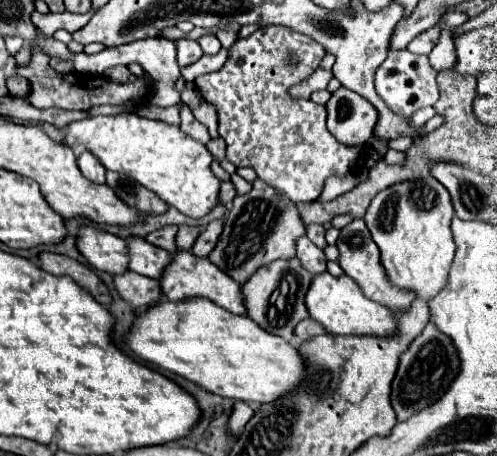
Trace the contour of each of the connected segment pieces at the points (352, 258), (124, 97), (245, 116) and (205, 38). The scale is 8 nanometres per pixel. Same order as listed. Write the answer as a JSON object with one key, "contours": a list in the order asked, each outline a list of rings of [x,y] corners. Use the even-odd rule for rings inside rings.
{"contours":[[[[354,219],[350,225],[346,225],[342,229],[336,245],[340,249],[340,259],[338,259],[340,267],[344,269],[346,275],[350,275],[360,285],[362,293],[368,299],[374,299],[374,301],[386,305],[392,311],[406,311],[410,307],[410,303],[414,301],[416,293],[408,291],[408,289],[400,289],[400,287],[396,287],[396,285],[390,283],[390,279],[386,275],[386,269],[380,263],[380,249],[372,241],[370,231],[368,231],[368,227],[366,227],[366,223],[362,219]]],[[[32,47],[32,59],[28,65],[22,67],[17,65],[17,75],[28,79],[30,83],[30,93],[24,97],[28,103],[32,103],[38,109],[50,109],[50,107],[58,107],[58,109],[74,109],[74,111],[86,111],[94,105],[120,105],[126,101],[134,101],[140,97],[146,97],[150,93],[150,79],[148,75],[132,81],[132,83],[116,83],[110,81],[108,77],[90,77],[90,75],[80,75],[76,73],[76,77],[64,75],[54,71],[48,65],[48,53],[44,53],[38,47]]],[[[284,25],[260,27],[246,39],[238,39],[228,49],[228,59],[224,67],[216,73],[196,77],[196,87],[200,95],[212,103],[218,111],[218,133],[228,143],[226,159],[236,167],[252,167],[258,177],[272,185],[274,189],[286,193],[294,203],[316,201],[324,189],[324,181],[332,175],[350,173],[356,163],[364,161],[362,147],[344,147],[326,129],[326,107],[314,103],[312,99],[294,99],[288,89],[306,81],[324,57],[324,47]]],[[[202,35],[200,39],[198,39],[198,43],[200,43],[200,47],[202,47],[202,51],[204,53],[208,53],[208,55],[212,55],[212,53],[216,53],[216,51],[220,51],[220,41],[216,39],[216,35]]]]}

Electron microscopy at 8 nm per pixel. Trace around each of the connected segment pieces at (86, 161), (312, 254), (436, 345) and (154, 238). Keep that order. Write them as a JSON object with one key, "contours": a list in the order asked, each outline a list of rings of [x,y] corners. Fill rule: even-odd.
{"contours":[[[[84,151],[78,157],[78,167],[86,179],[94,183],[106,183],[106,167],[90,151]]],[[[306,235],[298,239],[298,245],[296,245],[296,255],[298,259],[304,263],[304,267],[312,273],[312,275],[318,275],[318,273],[326,273],[326,255],[322,249],[318,249]]],[[[428,323],[422,333],[410,343],[410,347],[400,355],[400,365],[392,381],[392,407],[398,415],[398,421],[408,419],[416,411],[440,399],[440,395],[444,395],[448,389],[448,383],[452,383],[452,377],[456,377],[456,369],[460,369],[460,361],[456,359],[452,341],[444,333],[436,331],[432,323]]],[[[162,227],[150,235],[146,235],[146,241],[160,247],[160,249],[166,249],[166,251],[174,251],[176,249],[176,243],[174,243],[174,237],[176,237],[176,227]]]]}

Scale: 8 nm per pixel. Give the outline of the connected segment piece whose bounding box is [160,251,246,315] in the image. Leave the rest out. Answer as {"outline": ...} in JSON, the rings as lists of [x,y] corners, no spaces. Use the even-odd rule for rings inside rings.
{"outline":[[[176,251],[174,255],[176,255],[174,263],[168,265],[168,271],[164,271],[164,281],[160,281],[164,297],[168,301],[178,303],[178,301],[194,299],[194,297],[204,297],[236,315],[246,315],[246,303],[244,303],[244,293],[240,283],[236,283],[230,275],[218,269],[210,259],[194,257],[190,251]]]}

